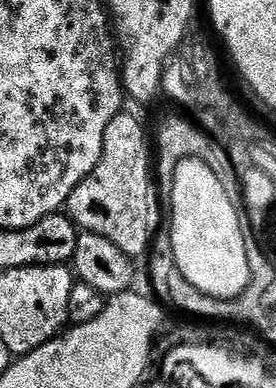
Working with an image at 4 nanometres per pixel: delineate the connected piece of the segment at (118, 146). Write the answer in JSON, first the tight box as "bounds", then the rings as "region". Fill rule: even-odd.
{"bounds":[65,112,161,260],"region":[[[121,112],[109,120],[101,160],[97,160],[97,168],[93,168],[93,172],[89,172],[89,176],[85,176],[77,188],[73,188],[65,210],[80,231],[111,240],[121,252],[133,260],[139,260],[148,253],[152,237],[161,229],[161,207],[158,189],[153,188],[153,146],[149,141],[149,130],[147,134],[146,128],[127,113]]]}

